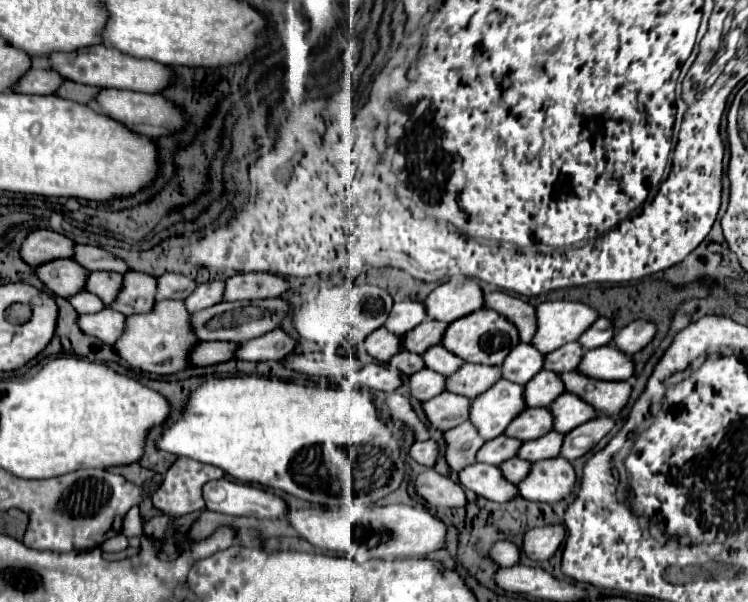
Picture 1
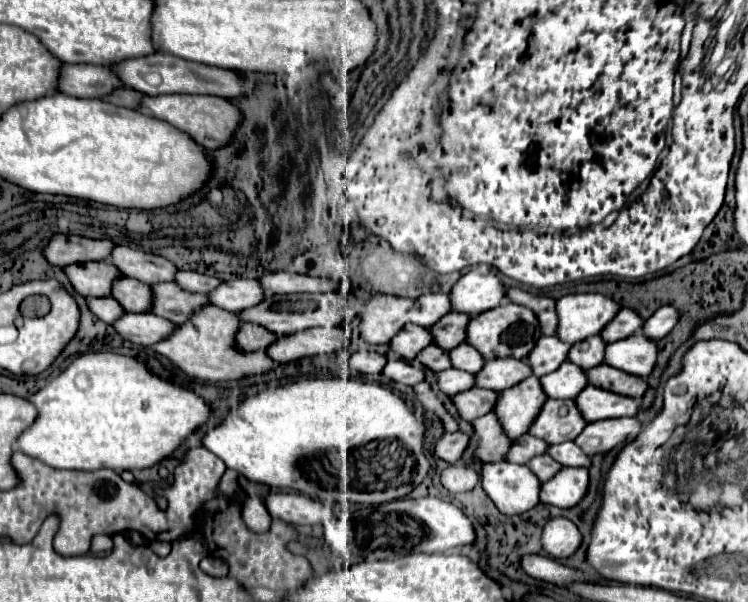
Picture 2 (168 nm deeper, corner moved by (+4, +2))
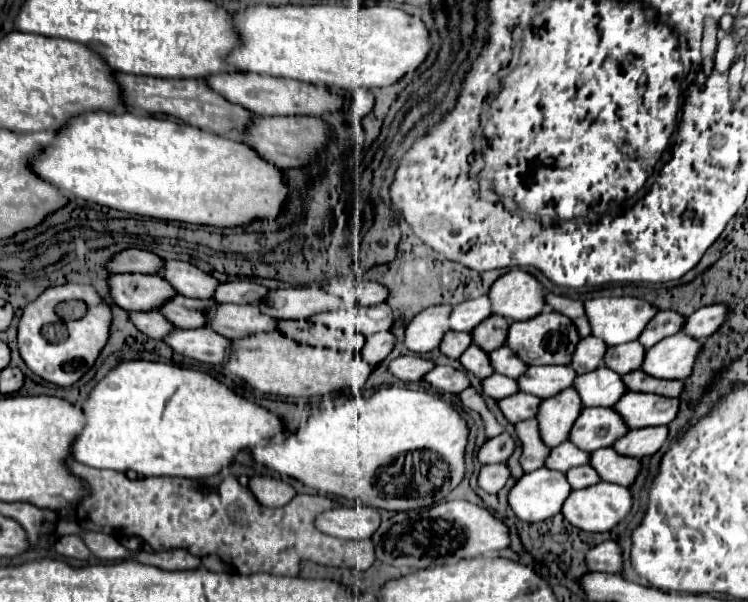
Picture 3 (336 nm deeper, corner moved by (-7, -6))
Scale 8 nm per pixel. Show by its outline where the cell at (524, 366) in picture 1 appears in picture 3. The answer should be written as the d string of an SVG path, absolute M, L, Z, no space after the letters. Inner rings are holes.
M595 336L583 338L583 340L577 344L577 350L575 350L575 354L573 354L573 364L571 364L571 366L573 366L579 374L593 372L595 368L601 366L605 352L607 352L607 344L603 344L603 340L597 340Z

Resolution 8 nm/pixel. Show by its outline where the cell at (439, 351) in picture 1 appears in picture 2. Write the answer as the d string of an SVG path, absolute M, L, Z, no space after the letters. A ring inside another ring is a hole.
M460 344L452 350L446 350L448 358L450 358L450 364L458 370L464 370L464 372L478 372L484 364L482 356L470 346L470 344Z

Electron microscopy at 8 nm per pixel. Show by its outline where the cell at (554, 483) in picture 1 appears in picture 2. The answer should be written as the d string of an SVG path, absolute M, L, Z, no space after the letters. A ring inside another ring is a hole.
M564 466L552 480L542 482L540 500L558 508L570 508L580 502L588 488L588 470Z

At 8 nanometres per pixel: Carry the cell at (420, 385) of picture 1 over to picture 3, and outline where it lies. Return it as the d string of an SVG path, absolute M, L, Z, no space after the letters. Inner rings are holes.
M493 374L483 380L483 394L495 400L513 396L519 392L519 382L515 378L503 376L503 374Z

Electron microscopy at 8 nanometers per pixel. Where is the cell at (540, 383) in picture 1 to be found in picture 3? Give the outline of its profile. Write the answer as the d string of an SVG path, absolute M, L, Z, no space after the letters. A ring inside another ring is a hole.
M599 366L595 372L577 376L575 390L581 396L583 406L613 406L629 392L623 384L623 376L607 366Z

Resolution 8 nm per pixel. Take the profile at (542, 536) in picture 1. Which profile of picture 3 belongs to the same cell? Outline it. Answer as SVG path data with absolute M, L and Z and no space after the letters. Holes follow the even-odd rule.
M603 542L587 552L589 570L621 574L623 572L623 548L617 542Z

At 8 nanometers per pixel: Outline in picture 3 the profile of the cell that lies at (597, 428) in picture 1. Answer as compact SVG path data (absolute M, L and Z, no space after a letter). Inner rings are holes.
M667 426L631 430L627 436L617 440L613 444L613 448L623 456L633 456L633 458L653 456L657 450L661 450L661 446L665 444L667 436L669 436L669 428Z

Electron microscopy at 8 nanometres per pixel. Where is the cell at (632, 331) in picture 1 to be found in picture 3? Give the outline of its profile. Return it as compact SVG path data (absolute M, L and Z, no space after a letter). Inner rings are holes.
M727 304L703 306L701 310L697 310L687 318L683 332L697 340L707 340L707 336L715 334L723 326L729 314L731 314L731 308Z

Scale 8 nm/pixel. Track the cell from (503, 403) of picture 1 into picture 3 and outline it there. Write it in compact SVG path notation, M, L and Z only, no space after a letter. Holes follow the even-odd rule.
M567 388L561 394L543 400L537 414L543 442L551 448L567 442L567 436L571 434L571 424L575 424L581 410L583 404L573 388Z

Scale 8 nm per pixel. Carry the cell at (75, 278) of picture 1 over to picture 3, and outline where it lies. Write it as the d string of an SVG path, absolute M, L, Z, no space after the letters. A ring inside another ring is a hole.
M115 274L111 278L111 296L127 312L159 310L159 304L175 294L175 288L157 274Z

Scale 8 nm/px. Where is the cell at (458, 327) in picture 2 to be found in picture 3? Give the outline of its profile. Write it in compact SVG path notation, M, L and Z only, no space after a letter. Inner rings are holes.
M493 314L473 330L473 340L485 352L493 352L495 348L501 348L505 344L507 328L509 328L507 318Z

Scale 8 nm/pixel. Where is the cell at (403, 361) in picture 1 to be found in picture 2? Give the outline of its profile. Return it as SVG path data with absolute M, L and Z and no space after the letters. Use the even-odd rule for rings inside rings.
M434 344L426 346L424 350L420 350L418 356L414 358L414 362L420 364L420 366L424 366L424 368L428 368L428 370L434 370L434 372L446 370L446 368L450 366L450 360L448 360L446 352L440 350L440 348L434 346Z

